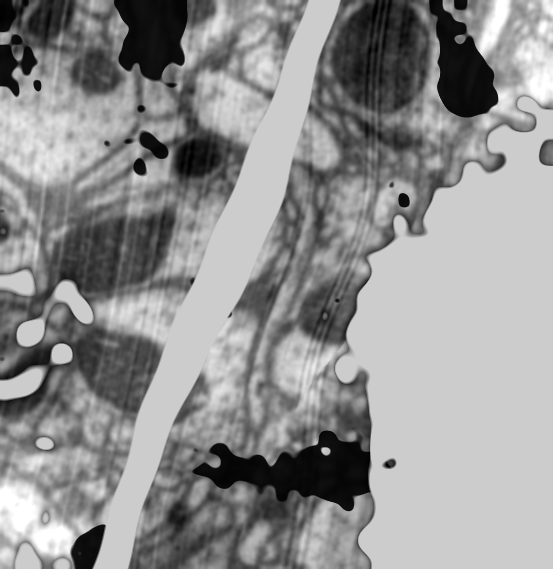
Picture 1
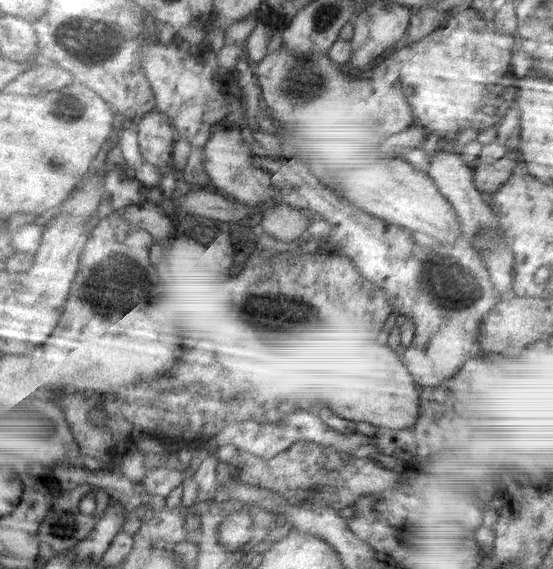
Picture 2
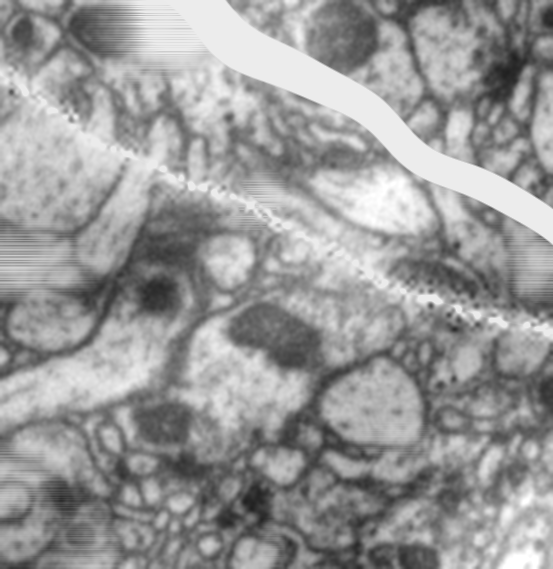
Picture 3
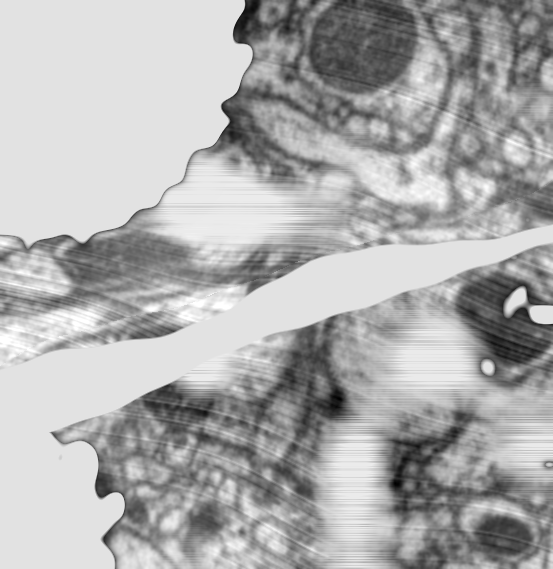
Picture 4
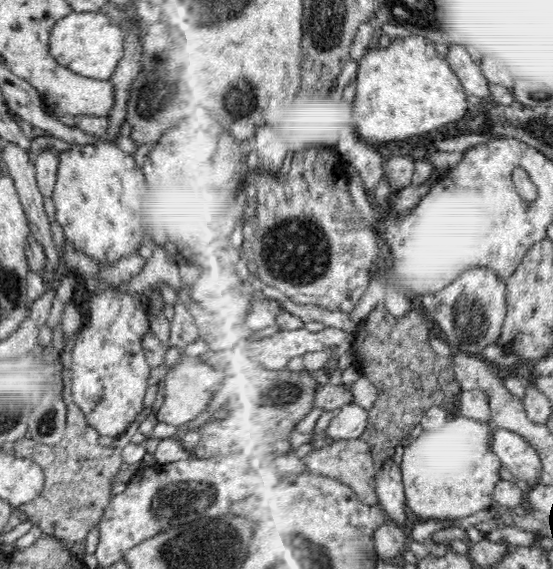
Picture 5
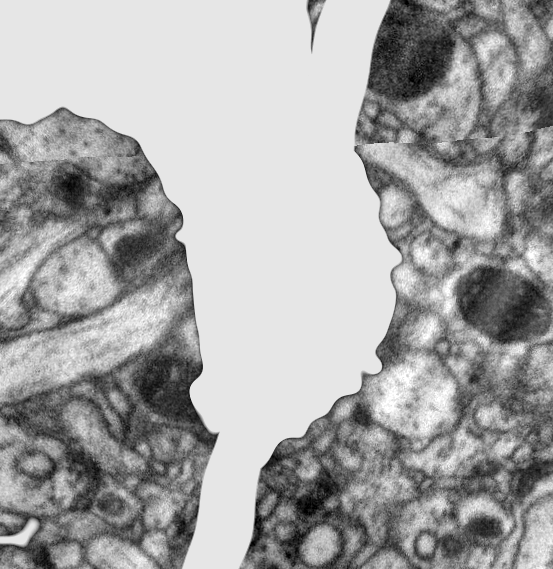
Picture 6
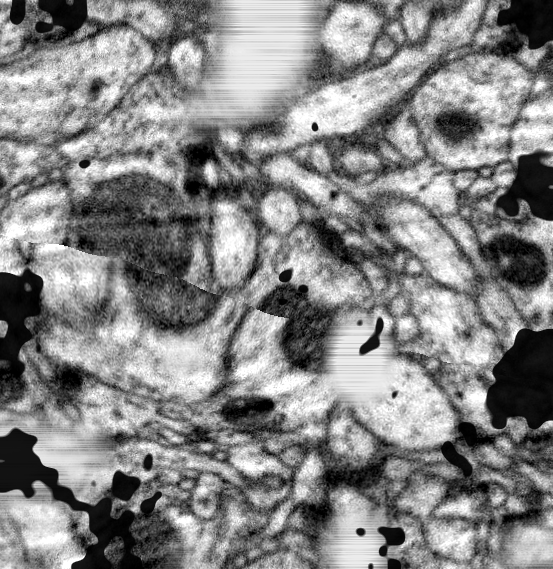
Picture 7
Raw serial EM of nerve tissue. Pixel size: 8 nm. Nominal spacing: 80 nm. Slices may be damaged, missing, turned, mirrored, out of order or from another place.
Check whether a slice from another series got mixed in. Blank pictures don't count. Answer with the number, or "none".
5

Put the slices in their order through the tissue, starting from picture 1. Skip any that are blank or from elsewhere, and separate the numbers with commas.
1, 4, 6, 3, 2, 7

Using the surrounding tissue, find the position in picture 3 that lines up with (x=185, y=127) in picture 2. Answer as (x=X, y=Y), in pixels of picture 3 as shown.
(x=201, y=119)

